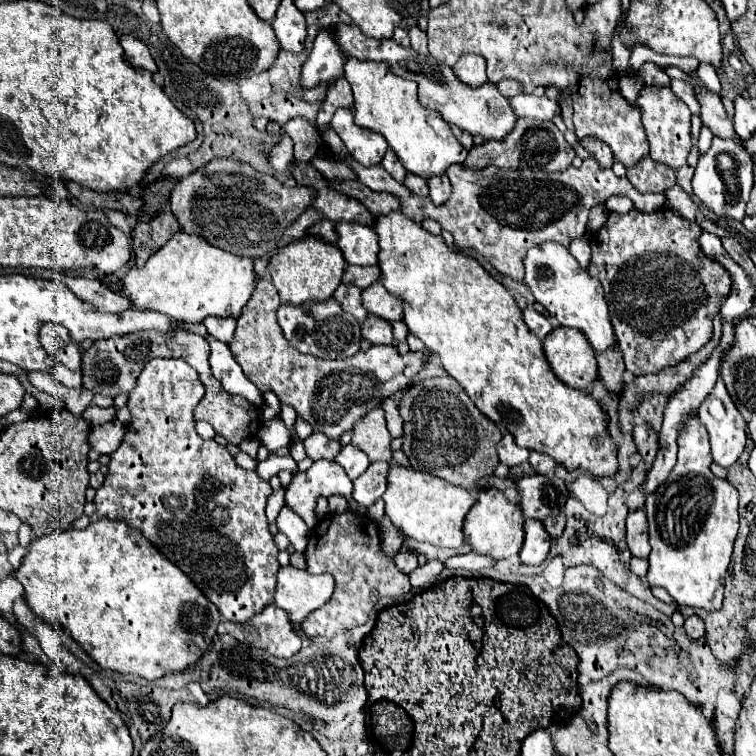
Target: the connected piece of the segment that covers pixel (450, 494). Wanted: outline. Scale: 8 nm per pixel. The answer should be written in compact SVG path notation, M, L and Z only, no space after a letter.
M393 465L387 475L387 491L383 495L385 501L385 513L397 525L403 529L403 533L415 541L431 543L435 547L447 549L447 547L463 547L465 535L463 535L463 521L469 509L475 505L477 497L475 493L457 487L445 479L439 479L435 475L415 471L413 467L401 467Z

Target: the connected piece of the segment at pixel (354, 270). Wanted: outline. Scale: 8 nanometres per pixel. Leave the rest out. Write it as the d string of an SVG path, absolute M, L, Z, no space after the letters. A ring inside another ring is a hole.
M347 265L343 281L345 283L355 283L361 289L367 289L371 283L375 283L381 277L381 269L377 265L371 267L355 267L355 265Z

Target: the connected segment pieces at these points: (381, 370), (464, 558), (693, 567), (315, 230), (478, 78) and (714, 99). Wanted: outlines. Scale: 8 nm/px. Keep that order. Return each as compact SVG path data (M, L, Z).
M267 271L257 283L249 303L237 319L237 329L231 341L231 353L241 365L243 373L261 393L271 389L281 401L295 407L297 415L313 425L315 431L339 439L361 417L381 405L383 399L393 397L403 387L411 385L417 371L431 359L431 351L409 351L401 355L395 345L373 345L369 351L359 351L353 357L325 361L295 351L283 337L275 311L279 309L279 295Z
M467 553L467 555L457 555L445 561L447 569L469 569L469 571L479 571L479 569L487 569L487 567L495 567L497 561L493 557L485 557L479 553Z
M687 415L683 421L683 431L677 437L677 463L659 491L655 495L647 495L645 511L649 521L649 571L647 581L651 587L667 589L679 607L697 607L705 611L719 611L723 605L723 581L731 561L733 543L739 529L739 515L737 515L737 489L727 481L719 479L711 473L711 453L709 453L709 435L697 415Z
M323 219L321 223L313 225L311 229L307 229L307 233L319 235L319 237L323 237L323 239L329 241L329 243L335 243L335 241L339 239L339 235L337 235L337 231L335 231L335 223L329 221L329 219Z
M465 53L461 55L463 59L459 59L453 69L459 75L459 79L463 79L463 83L471 85L471 87L479 87L479 83L487 81L485 75L485 59L481 55L475 53Z
M701 83L697 87L693 87L693 91L695 91L695 97L701 105L701 121L713 131L713 135L733 135L735 133L733 123L727 117L719 95L711 93Z

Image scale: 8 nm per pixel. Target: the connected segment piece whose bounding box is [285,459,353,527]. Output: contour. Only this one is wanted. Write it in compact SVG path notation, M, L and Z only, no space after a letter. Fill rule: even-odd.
M319 459L311 465L309 471L305 473L295 473L291 485L285 489L285 503L289 507L295 507L303 521L309 527L315 527L317 515L315 515L315 503L317 497L329 497L329 495L343 495L353 509L353 483L339 467L339 463L329 461L329 459Z

